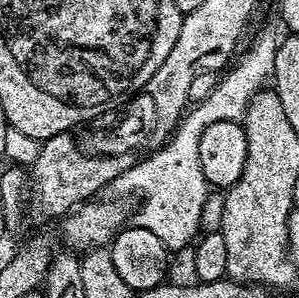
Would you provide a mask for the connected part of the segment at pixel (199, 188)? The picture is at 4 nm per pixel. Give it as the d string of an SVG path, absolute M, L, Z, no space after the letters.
M267 25L259 30L251 47L230 66L231 71L184 114L166 144L156 148L149 157L136 160L113 181L112 192L117 192L114 194L141 195L143 201L135 217L136 224L152 231L170 252L188 248L201 229L202 211L209 194L209 186L201 170L202 132L212 123L242 120L253 95L260 92L264 88L263 83L274 74L278 42L279 34L273 26Z

